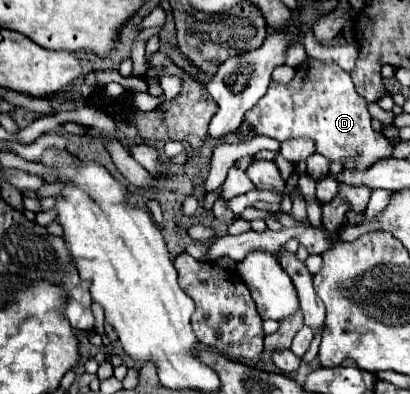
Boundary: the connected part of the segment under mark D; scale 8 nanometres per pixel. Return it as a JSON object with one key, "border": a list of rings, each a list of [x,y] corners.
{"border":[[[306,58],[296,68],[296,76],[288,84],[272,82],[266,96],[258,100],[246,120],[256,134],[276,138],[278,142],[308,136],[316,140],[316,152],[330,162],[341,161],[346,170],[365,171],[374,160],[386,158],[392,152],[392,144],[372,130],[372,118],[366,108],[366,100],[356,94],[348,72],[334,64],[322,64],[314,58]]]}

